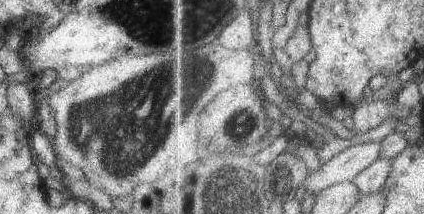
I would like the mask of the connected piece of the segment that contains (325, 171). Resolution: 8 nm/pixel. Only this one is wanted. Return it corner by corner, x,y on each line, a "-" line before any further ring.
378,142
352,146
323,164
304,181
302,192
319,194
342,182
354,181
362,171
381,158
382,145

